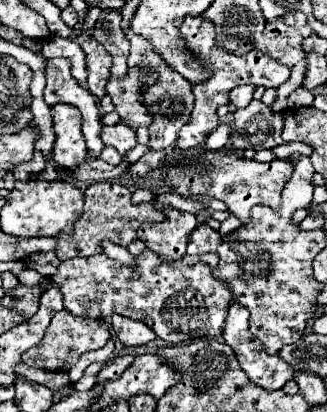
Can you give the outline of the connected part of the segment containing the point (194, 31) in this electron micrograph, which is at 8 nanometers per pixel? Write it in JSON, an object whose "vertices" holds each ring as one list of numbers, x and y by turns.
{"vertices":[[184,18,184,24,180,26,180,32,184,36,184,42,188,46,188,50,192,52,194,60,200,64,200,66,206,66,208,70,212,70,212,76,206,80,206,82,200,82,200,84,192,84,192,92,196,96,196,102,194,102,194,110,190,114,190,122,186,122,186,126,182,126,180,134,178,134,178,148,186,150,186,148,196,148,200,146,206,136,218,128,218,116,216,116,216,108,222,106,222,104,228,104,228,94,234,86,240,86,240,84,262,84,266,88,276,88,280,86,282,82,288,80,290,76,290,70,276,62,274,58,268,58,264,56,262,52,258,50,252,50,250,54,244,54,244,56,234,56,234,54,228,54,224,48,216,46,214,42,214,24,204,20,204,18]]}

